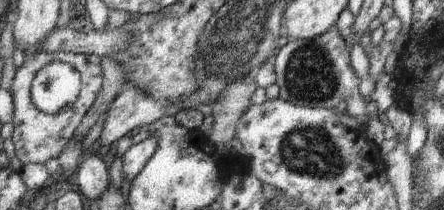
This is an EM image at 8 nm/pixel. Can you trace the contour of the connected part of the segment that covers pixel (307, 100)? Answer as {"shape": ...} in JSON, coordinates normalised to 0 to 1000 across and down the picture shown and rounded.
{"shape":[[[752,124],[721,171],[698,186],[664,186],[637,195],[631,243],[617,271],[617,352],[628,410],[628,462],[640,486],[662,490],[667,505],[716,510],[730,519],[757,514],[770,476],[779,486],[788,467],[806,467],[809,371],[788,305],[788,238],[775,200],[775,157]]]}

